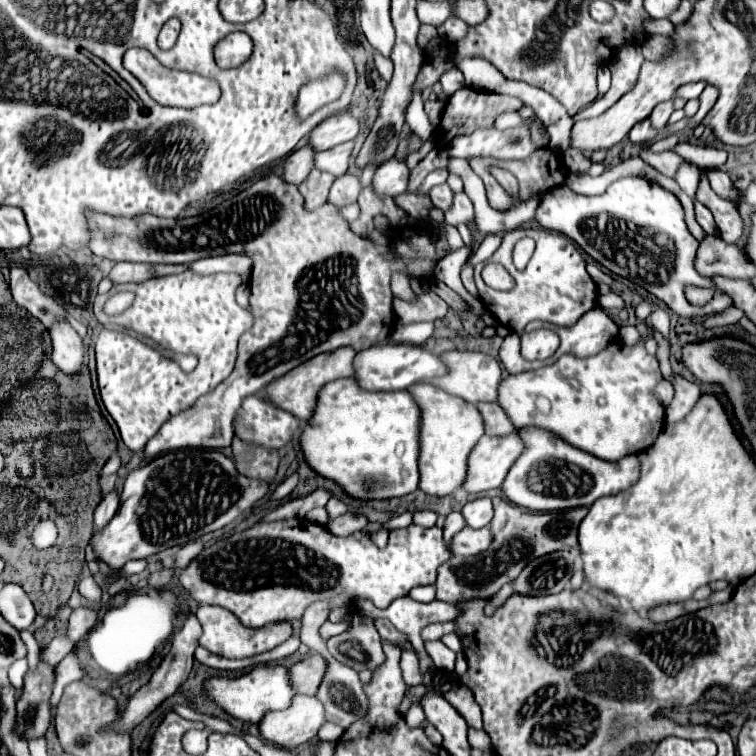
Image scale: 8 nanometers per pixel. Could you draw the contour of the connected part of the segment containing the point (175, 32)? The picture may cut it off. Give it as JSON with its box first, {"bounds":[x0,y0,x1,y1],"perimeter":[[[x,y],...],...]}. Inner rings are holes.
{"bounds":[159,22,181,48],"perimeter":[[[167,22],[165,26],[163,26],[163,30],[161,30],[161,34],[159,34],[159,46],[161,48],[171,48],[173,46],[173,42],[177,40],[177,36],[179,36],[179,30],[181,30],[181,24],[177,22],[177,24],[173,24],[173,22]]]}

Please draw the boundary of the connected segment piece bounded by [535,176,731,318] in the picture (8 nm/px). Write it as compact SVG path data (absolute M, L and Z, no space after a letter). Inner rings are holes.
M625 176L613 182L607 188L607 192L601 196L581 196L581 194L571 192L565 184L561 184L561 186L551 188L543 196L535 218L543 228L569 236L593 260L597 260L607 270L625 278L629 278L629 268L615 266L617 252L615 252L615 240L611 238L611 222L613 220L633 222L633 282L635 284L655 294L675 314L685 316L685 318L717 314L723 308L731 306L731 298L725 292L715 292L711 302L707 302L705 306L693 306L687 302L683 294L685 284L711 288L713 280L709 280L707 276L701 276L695 268L695 254L697 254L699 242L687 230L685 212L679 198L671 190L659 186L653 180L647 180L643 176ZM661 236L667 238L667 242L659 240ZM671 242L673 242L673 248L671 248Z

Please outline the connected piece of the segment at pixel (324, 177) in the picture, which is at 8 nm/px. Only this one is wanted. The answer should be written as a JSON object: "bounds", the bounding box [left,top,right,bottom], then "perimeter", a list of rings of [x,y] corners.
{"bounds":[299,168,335,210],"perimeter":[[[317,168],[301,182],[299,188],[301,188],[301,194],[305,196],[305,202],[307,202],[309,210],[315,210],[317,206],[321,206],[321,204],[327,202],[329,188],[331,188],[333,182],[335,182],[333,174],[321,172]]]}

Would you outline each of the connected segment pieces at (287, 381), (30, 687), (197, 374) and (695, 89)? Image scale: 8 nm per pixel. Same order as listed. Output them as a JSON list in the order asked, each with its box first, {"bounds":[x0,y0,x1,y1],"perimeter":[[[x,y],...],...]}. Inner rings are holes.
[{"bounds":[265,346,357,420],"perimeter":[[[343,346],[343,348],[337,348],[333,352],[319,354],[317,358],[311,358],[305,364],[299,364],[299,368],[293,368],[293,372],[287,372],[287,376],[281,376],[281,378],[273,380],[265,388],[265,392],[269,394],[273,404],[277,404],[279,408],[291,412],[299,420],[309,420],[313,416],[313,412],[315,412],[319,390],[327,382],[333,382],[333,380],[339,380],[339,378],[349,378],[349,376],[355,374],[355,368],[353,368],[355,354],[357,352],[351,346]]]},{"bounds":[13,646,55,742],"perimeter":[[[47,646],[41,648],[41,656],[39,656],[39,662],[37,662],[37,668],[29,670],[25,674],[25,682],[23,682],[23,692],[17,700],[17,716],[15,716],[15,726],[13,726],[13,732],[17,736],[21,736],[23,740],[31,742],[31,740],[37,740],[41,736],[47,734],[47,728],[51,724],[51,692],[53,692],[53,682],[55,682],[55,666],[47,664],[43,660],[43,650]]]},{"bounds":[93,270,255,452],"perimeter":[[[187,270],[181,272],[179,282],[177,274],[173,274],[151,278],[141,284],[119,284],[95,298],[93,308],[99,322],[115,322],[123,328],[131,328],[165,348],[163,356],[135,336],[107,328],[97,336],[95,358],[101,400],[119,426],[127,448],[141,452],[147,440],[153,438],[171,416],[193,406],[199,396],[211,392],[229,376],[237,342],[255,320],[253,314],[247,308],[241,308],[235,300],[239,286],[241,276],[237,274],[193,276],[193,272]],[[119,290],[135,292],[135,302],[123,314],[107,316],[103,304]]]},{"bounds":[677,82,707,100],"perimeter":[[[697,82],[697,84],[685,84],[685,88],[681,88],[681,92],[677,92],[677,96],[685,98],[685,100],[691,100],[691,98],[699,98],[699,94],[703,92],[707,84],[705,82]]]}]

